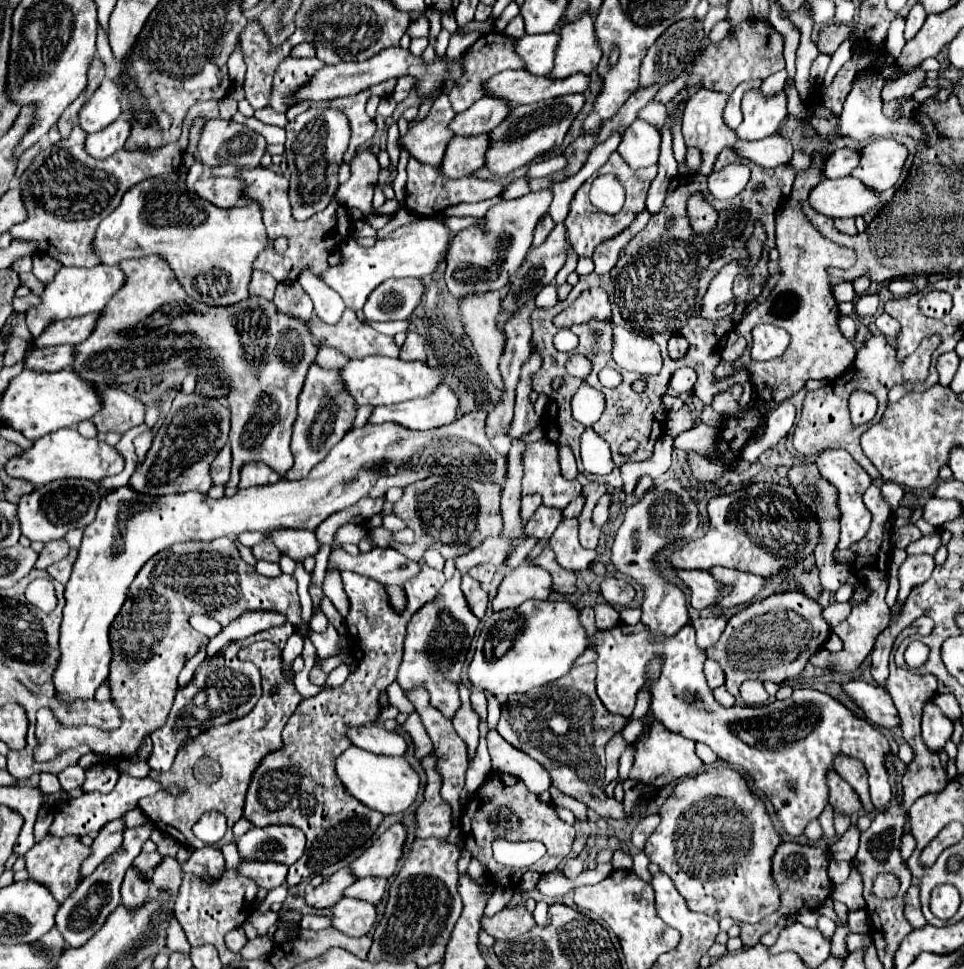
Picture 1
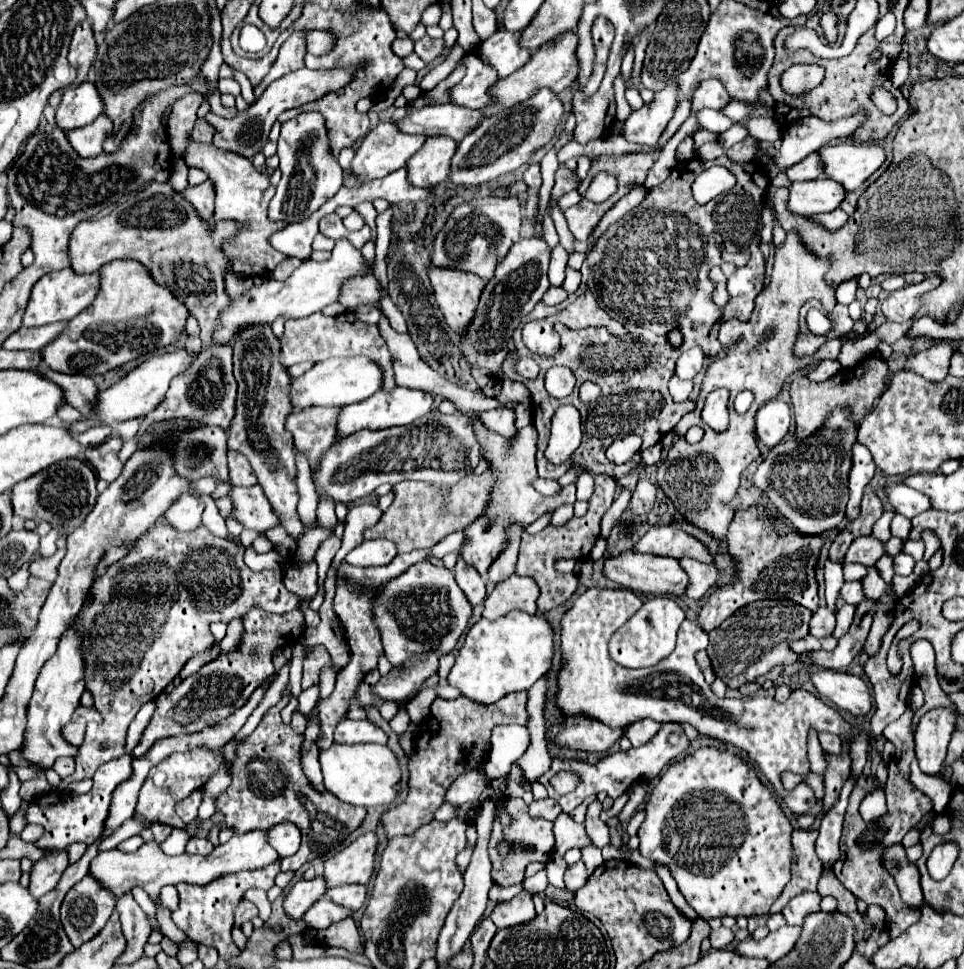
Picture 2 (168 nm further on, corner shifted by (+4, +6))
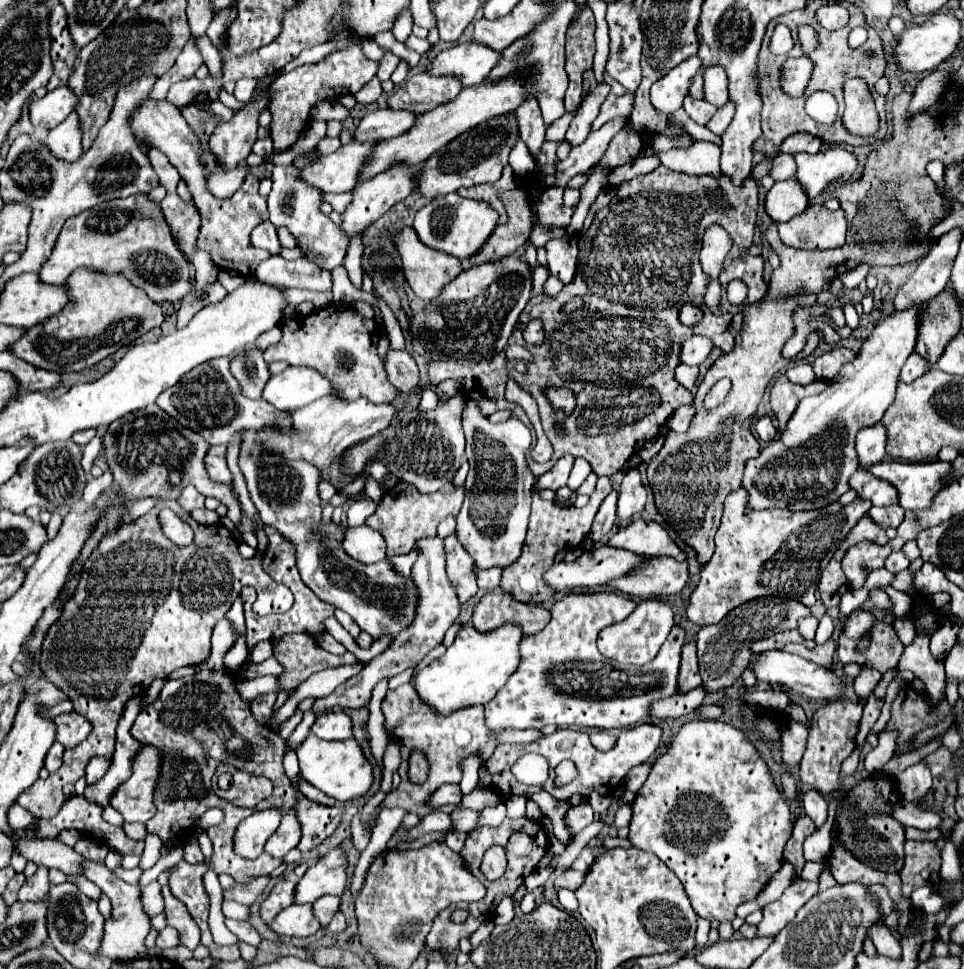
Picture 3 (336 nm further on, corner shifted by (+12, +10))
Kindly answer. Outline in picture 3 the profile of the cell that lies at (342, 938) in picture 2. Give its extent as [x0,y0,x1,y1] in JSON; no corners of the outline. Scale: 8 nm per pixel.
[325,911,347,932]

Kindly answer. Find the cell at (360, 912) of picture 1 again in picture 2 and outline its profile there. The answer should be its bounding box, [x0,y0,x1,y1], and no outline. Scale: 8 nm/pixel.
[303,898,353,930]

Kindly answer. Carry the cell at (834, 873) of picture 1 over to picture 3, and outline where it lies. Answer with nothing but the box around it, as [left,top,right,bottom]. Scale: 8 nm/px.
[801,790,827,828]

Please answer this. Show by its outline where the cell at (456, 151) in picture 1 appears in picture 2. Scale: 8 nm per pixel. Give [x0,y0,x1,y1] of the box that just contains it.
[405,138,457,188]

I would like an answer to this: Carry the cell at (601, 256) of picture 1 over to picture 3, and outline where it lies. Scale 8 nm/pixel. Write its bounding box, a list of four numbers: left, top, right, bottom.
[529,226,567,248]

